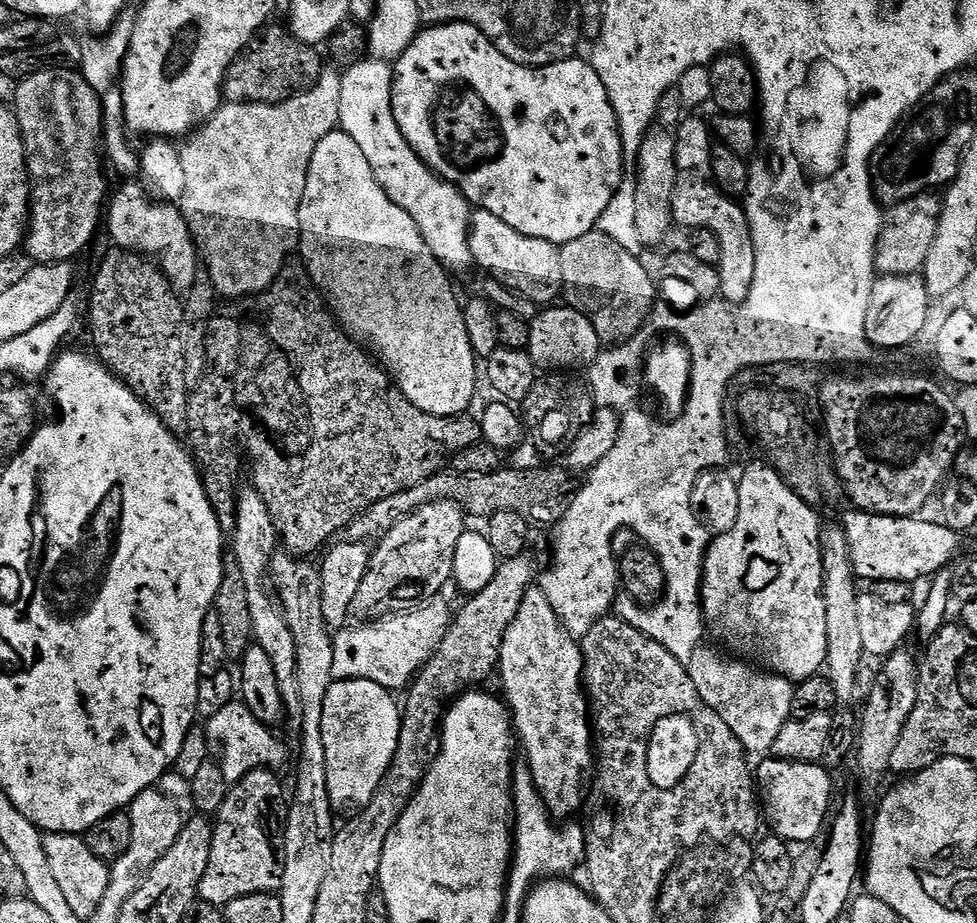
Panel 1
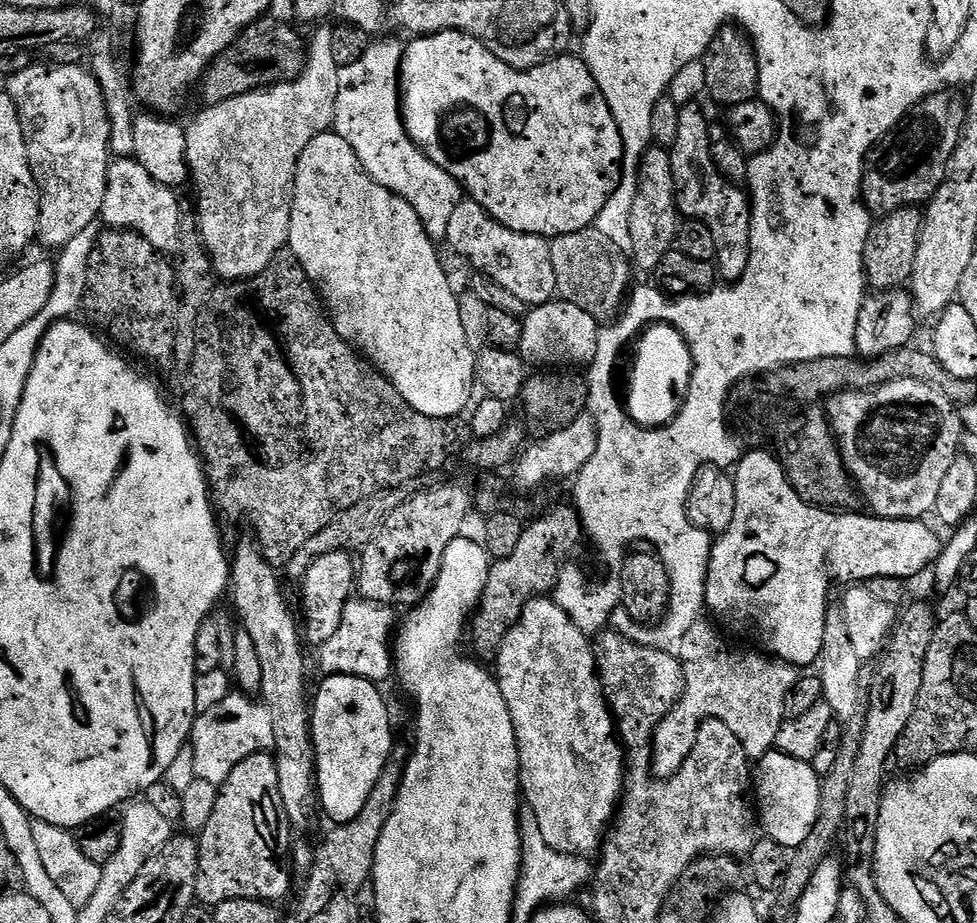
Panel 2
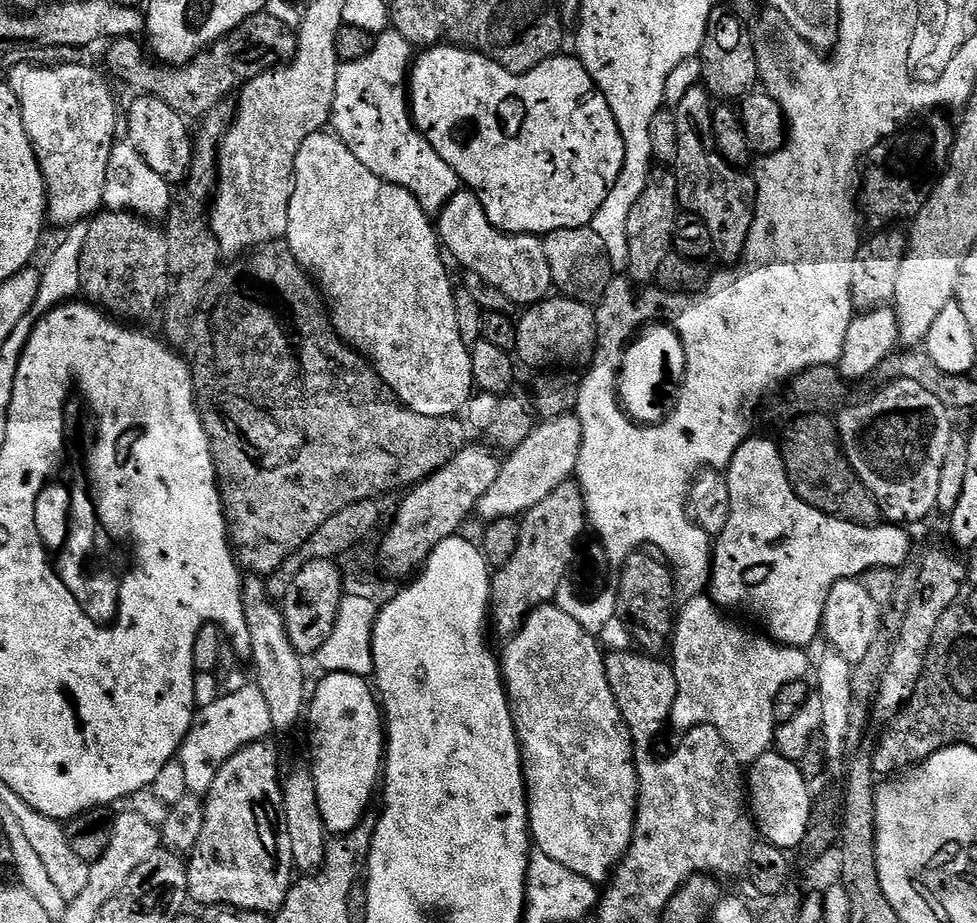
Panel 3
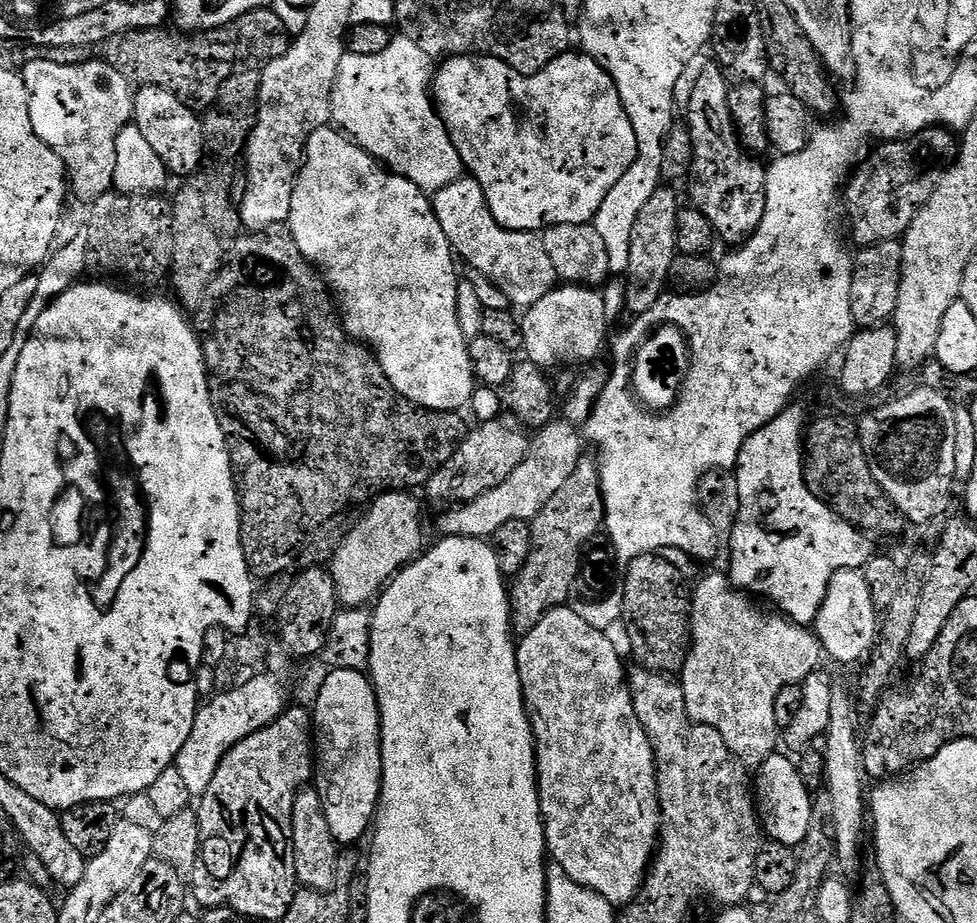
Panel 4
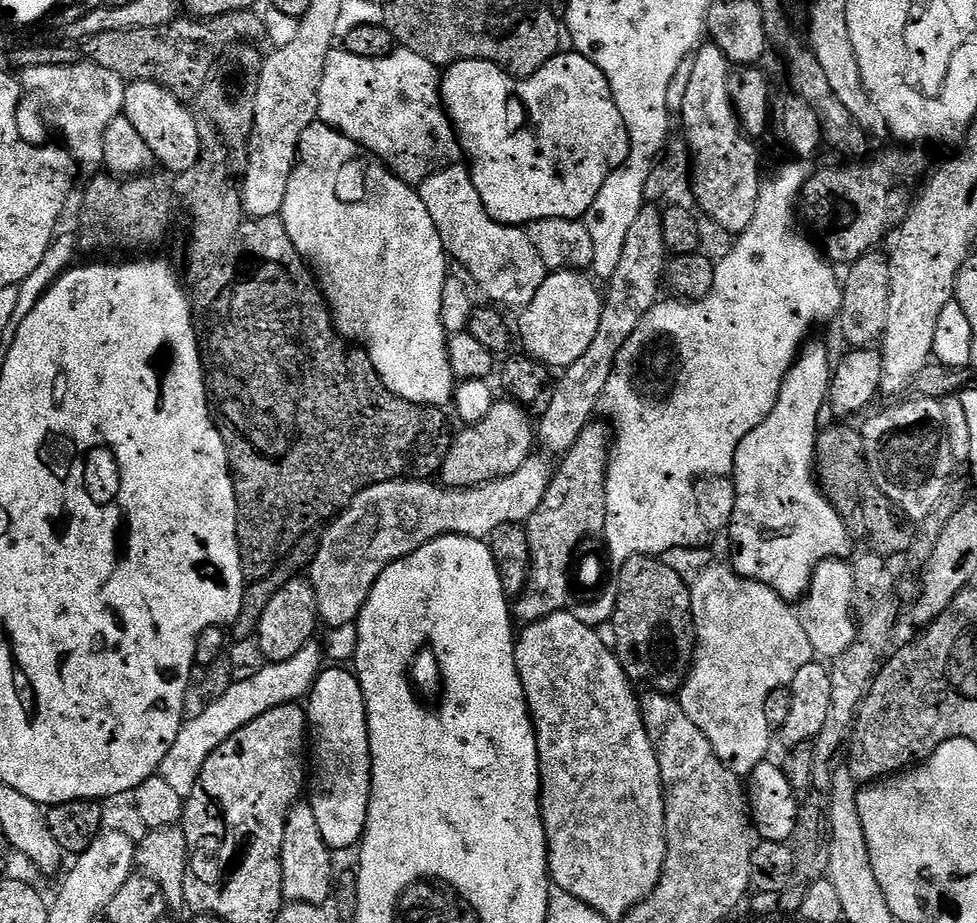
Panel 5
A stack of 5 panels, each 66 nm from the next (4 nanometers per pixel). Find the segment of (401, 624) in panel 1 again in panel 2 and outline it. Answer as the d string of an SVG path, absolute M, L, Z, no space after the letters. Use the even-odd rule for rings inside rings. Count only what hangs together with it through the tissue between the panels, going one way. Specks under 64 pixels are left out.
M351 599L344 607L337 634L321 645L320 666L325 675L360 677L382 684L382 681L390 680L394 672L392 637L388 624L390 610L387 605L372 600L356 599Z

